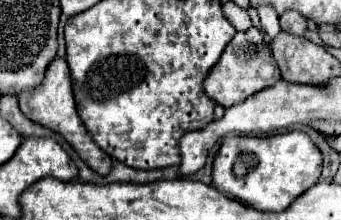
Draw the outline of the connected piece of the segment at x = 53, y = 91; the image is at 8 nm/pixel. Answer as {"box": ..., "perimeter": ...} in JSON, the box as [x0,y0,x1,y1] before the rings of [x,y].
{"box":[18,58,112,176],"perimeter":[[[54,58],[46,70],[44,82],[34,88],[34,90],[26,90],[24,94],[18,96],[20,100],[20,110],[26,118],[30,118],[32,122],[38,122],[46,128],[50,128],[52,132],[58,132],[78,154],[80,158],[98,174],[106,176],[112,168],[112,160],[108,154],[104,154],[98,144],[92,140],[92,136],[88,134],[88,130],[84,128],[78,112],[76,112],[76,102],[74,102],[74,94],[72,94],[72,78],[70,78],[70,68],[66,64],[64,58]]]}

